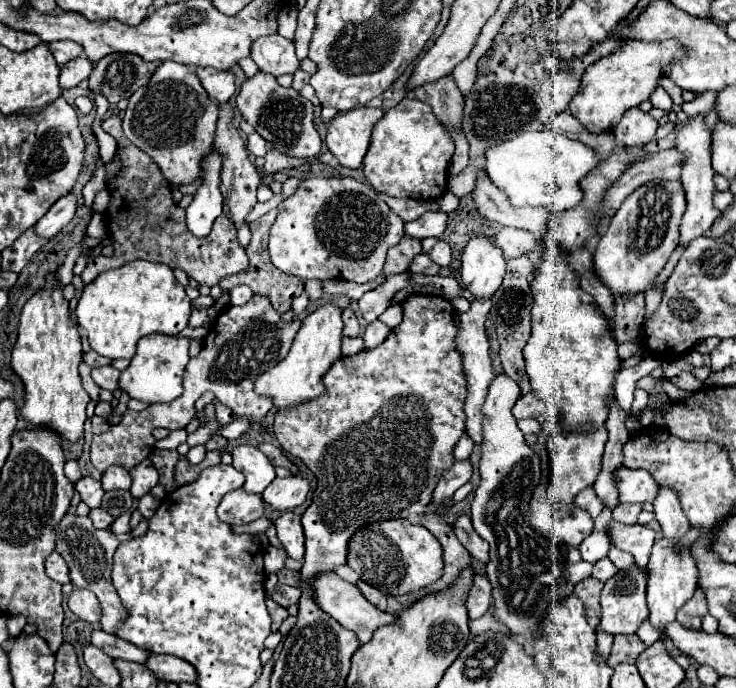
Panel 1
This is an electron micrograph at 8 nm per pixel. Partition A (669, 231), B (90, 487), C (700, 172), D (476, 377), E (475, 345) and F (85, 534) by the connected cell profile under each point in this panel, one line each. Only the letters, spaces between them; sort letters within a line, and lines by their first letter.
A
B
C
D E
F

